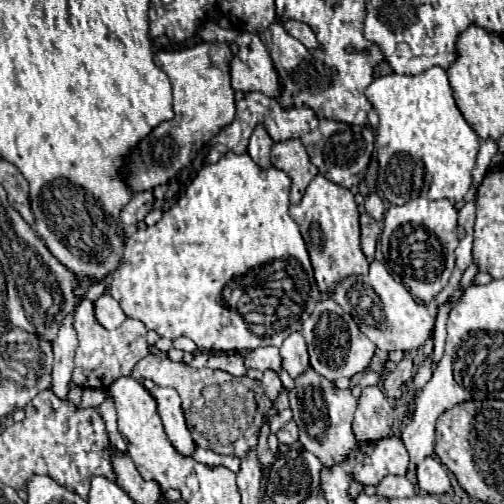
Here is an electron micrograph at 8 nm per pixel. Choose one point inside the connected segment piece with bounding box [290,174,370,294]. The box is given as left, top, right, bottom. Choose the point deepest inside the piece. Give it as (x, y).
(328, 216)

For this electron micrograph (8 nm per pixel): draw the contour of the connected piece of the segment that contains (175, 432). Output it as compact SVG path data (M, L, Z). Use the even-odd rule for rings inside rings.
M140 380L140 382L158 404L158 414L162 418L168 440L174 444L174 448L180 454L190 456L194 452L194 442L192 442L190 430L186 428L186 422L184 422L178 392L174 388L162 388L162 386L154 384L152 380Z

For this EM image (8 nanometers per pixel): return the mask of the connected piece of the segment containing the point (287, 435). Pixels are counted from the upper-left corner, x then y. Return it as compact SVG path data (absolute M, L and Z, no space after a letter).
M290 421L276 434L278 441L291 446L298 441L298 427L294 421Z

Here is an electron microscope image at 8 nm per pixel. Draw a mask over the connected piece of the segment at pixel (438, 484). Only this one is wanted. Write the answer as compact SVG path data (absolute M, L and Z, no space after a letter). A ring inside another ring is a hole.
M428 456L418 464L416 480L418 480L418 488L428 494L444 494L450 490L446 468L432 456Z

